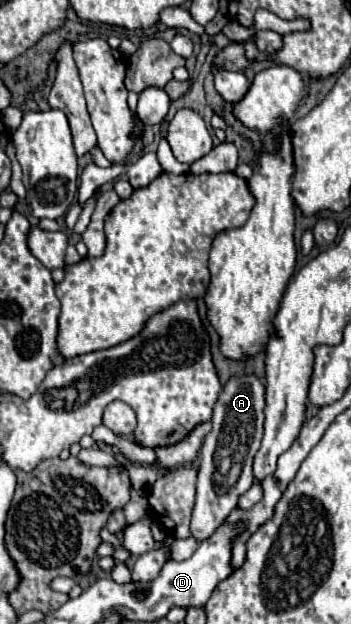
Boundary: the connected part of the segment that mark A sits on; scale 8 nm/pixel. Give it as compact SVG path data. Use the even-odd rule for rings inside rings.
M254 374L232 378L220 392L212 416L212 432L206 436L200 450L198 468L198 492L192 510L192 536L202 542L208 538L226 516L236 508L238 496L250 490L254 484L252 460L260 448L264 424L264 386Z

